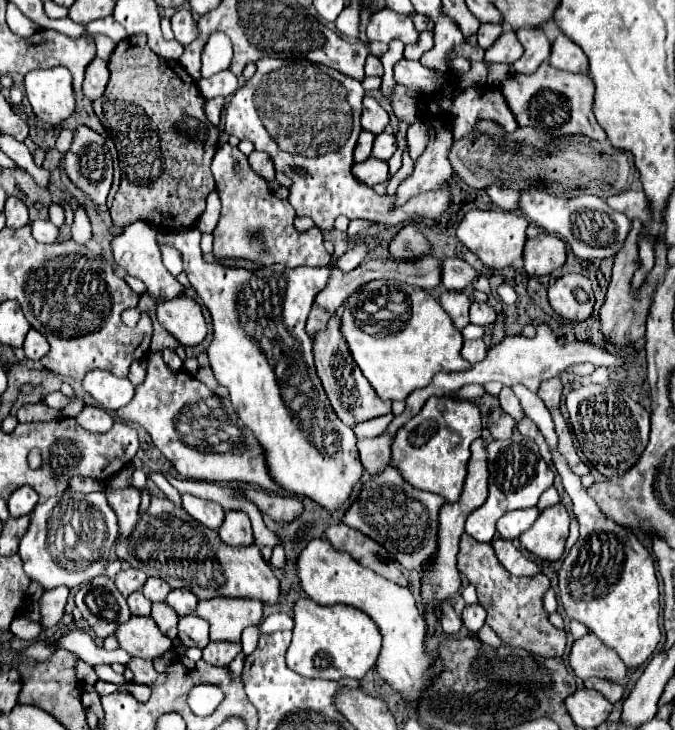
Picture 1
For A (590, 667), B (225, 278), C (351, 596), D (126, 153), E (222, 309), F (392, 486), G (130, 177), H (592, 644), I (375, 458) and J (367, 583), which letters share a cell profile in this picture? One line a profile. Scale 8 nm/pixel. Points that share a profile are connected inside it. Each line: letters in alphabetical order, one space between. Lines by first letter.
A H
B E
C J
D G
F
I

